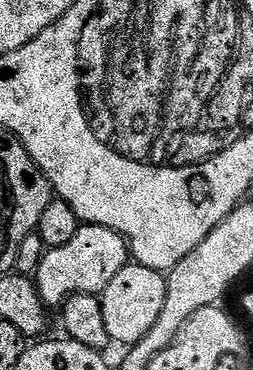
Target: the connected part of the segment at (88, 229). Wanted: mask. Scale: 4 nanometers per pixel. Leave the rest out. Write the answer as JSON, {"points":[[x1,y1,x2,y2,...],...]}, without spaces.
{"points":[[83,224,77,229,74,238,69,243,54,246,44,251,35,273,37,291,41,299,45,301,46,307,60,308,64,305,66,298,71,297,73,294,100,295,101,291,107,288,107,284,111,284,113,277,124,266,130,265,130,262,129,244,122,234,116,234,111,228]]}

